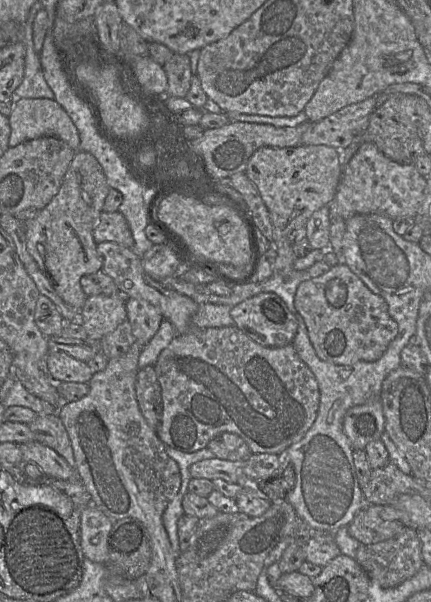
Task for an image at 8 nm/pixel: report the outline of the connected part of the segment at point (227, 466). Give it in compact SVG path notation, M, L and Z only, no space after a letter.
M212 458L196 462L190 466L192 478L222 479L227 483L240 485L250 484L246 481L243 473L243 461L229 461Z

